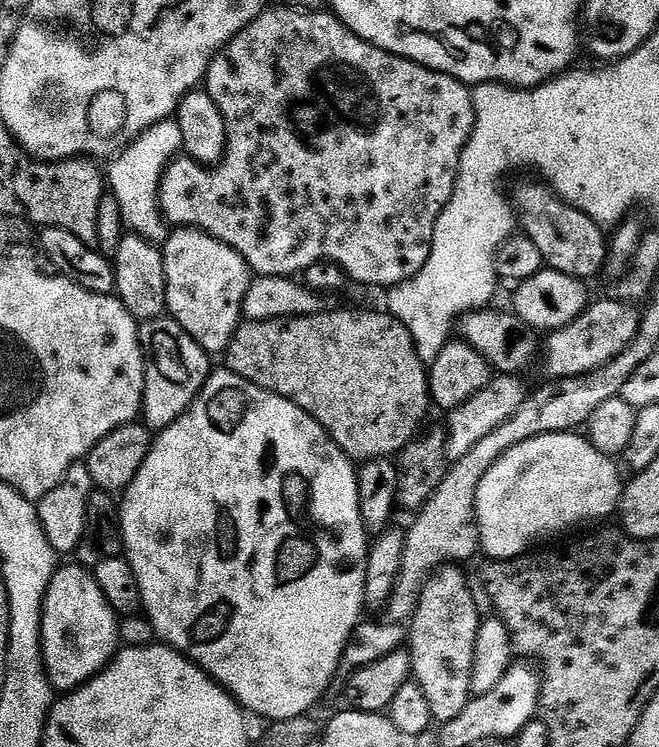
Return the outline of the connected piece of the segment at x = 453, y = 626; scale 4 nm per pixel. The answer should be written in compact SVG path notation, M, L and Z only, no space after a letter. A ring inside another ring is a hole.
M445 566L429 579L420 593L420 605L416 608L416 614L410 621L411 675L426 694L432 719L440 726L458 718L458 714L462 713L462 706L467 706L469 702L466 699L466 690L472 690L472 672L466 670L470 670L468 666L470 662L474 662L474 642L482 623L482 616L476 613L476 600L468 589L468 580L458 569L456 566Z

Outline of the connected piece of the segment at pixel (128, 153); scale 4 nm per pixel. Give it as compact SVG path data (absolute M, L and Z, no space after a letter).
M169 118L145 130L137 140L133 140L123 152L109 163L113 163L109 168L106 168L106 184L110 189L111 196L118 198L118 206L122 210L125 225L135 235L141 236L143 240L151 240L157 246L163 245L170 235L169 225L164 219L164 213L160 210L160 183L168 165L177 159L176 155L181 155L183 146L182 130L176 125L175 119Z

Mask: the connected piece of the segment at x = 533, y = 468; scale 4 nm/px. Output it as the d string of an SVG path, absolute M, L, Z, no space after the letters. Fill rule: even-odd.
M555 432L522 442L508 451L482 478L476 495L476 523L480 525L480 548L492 560L515 560L535 549L539 540L560 536L579 524L604 520L622 503L620 472L592 441L576 432Z

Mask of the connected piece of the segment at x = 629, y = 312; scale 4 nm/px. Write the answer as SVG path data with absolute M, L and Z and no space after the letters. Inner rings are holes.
M601 298L600 301L589 303L584 313L565 328L551 333L542 344L542 360L544 356L544 372L552 382L573 380L575 376L587 376L597 368L622 354L632 345L640 331L641 313L635 312L633 305L619 300Z

